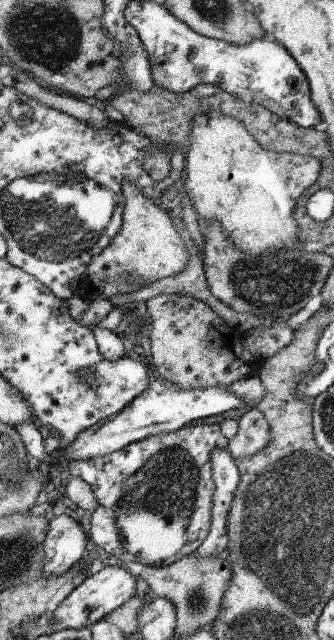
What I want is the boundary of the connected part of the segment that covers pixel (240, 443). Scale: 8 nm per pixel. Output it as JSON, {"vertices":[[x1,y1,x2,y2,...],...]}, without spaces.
{"vertices":[[253,408,240,416,237,433,229,439,227,449,235,460,251,456,266,447,270,437,267,418,260,409]]}

